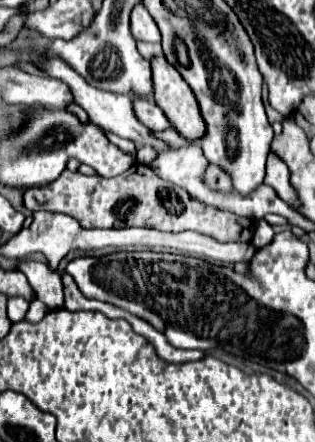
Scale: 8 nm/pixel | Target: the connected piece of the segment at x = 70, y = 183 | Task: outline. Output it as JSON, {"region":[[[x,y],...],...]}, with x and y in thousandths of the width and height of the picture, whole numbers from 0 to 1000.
{"region":[[[425,369],[406,387],[375,400],[279,400],[260,391],[203,387],[159,423],[108,423],[76,432],[76,464],[89,477],[165,477],[235,491],[260,514],[317,518],[387,518],[387,514],[483,514],[508,523],[622,523],[686,545],[800,545],[813,505],[737,486],[730,477],[698,477],[686,468],[648,464],[610,450],[584,428],[521,414],[470,373]]]}

